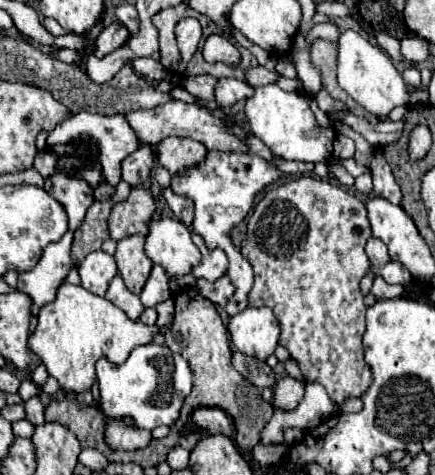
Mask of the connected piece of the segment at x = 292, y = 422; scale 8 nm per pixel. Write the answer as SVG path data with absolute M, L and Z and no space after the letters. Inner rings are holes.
M305 384L305 398L297 404L293 410L275 408L275 414L271 422L265 426L265 432L261 432L263 444L279 444L283 442L283 432L287 428L301 428L301 430L313 430L317 424L323 424L337 412L337 404L329 398L325 388L319 384Z

